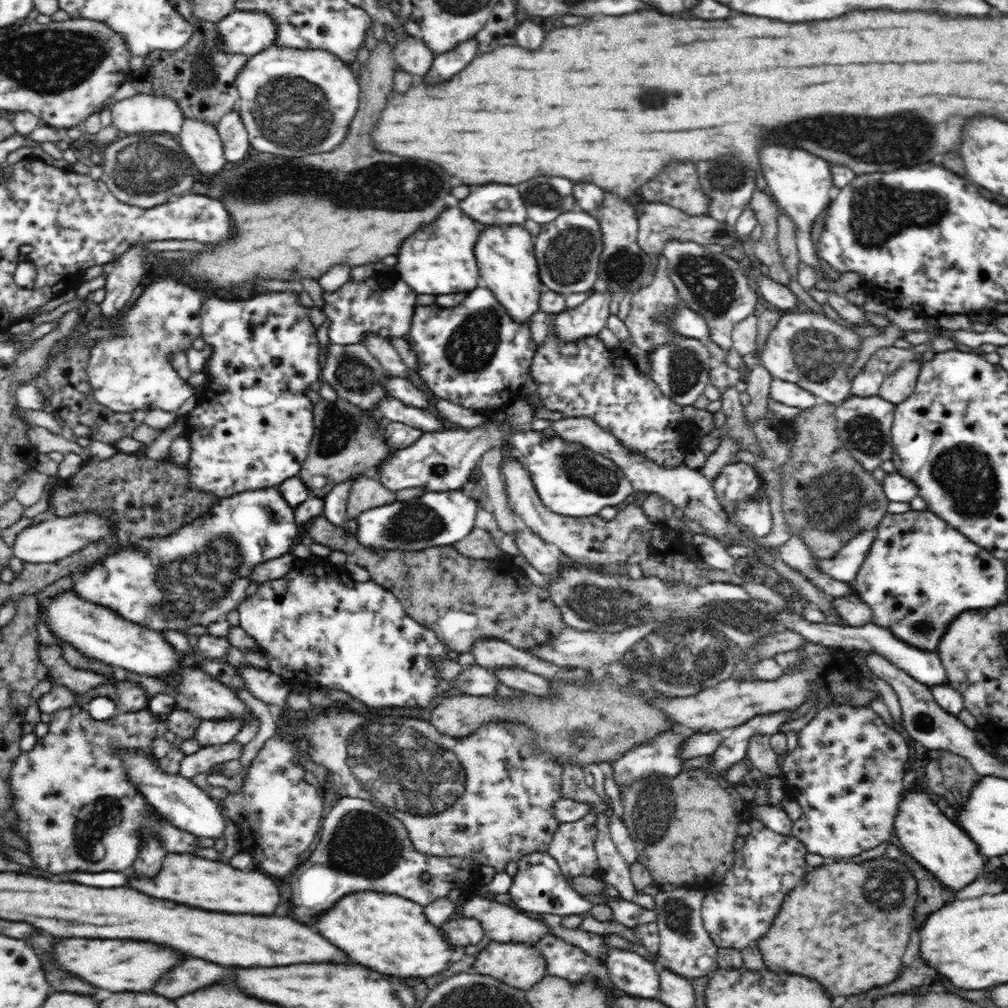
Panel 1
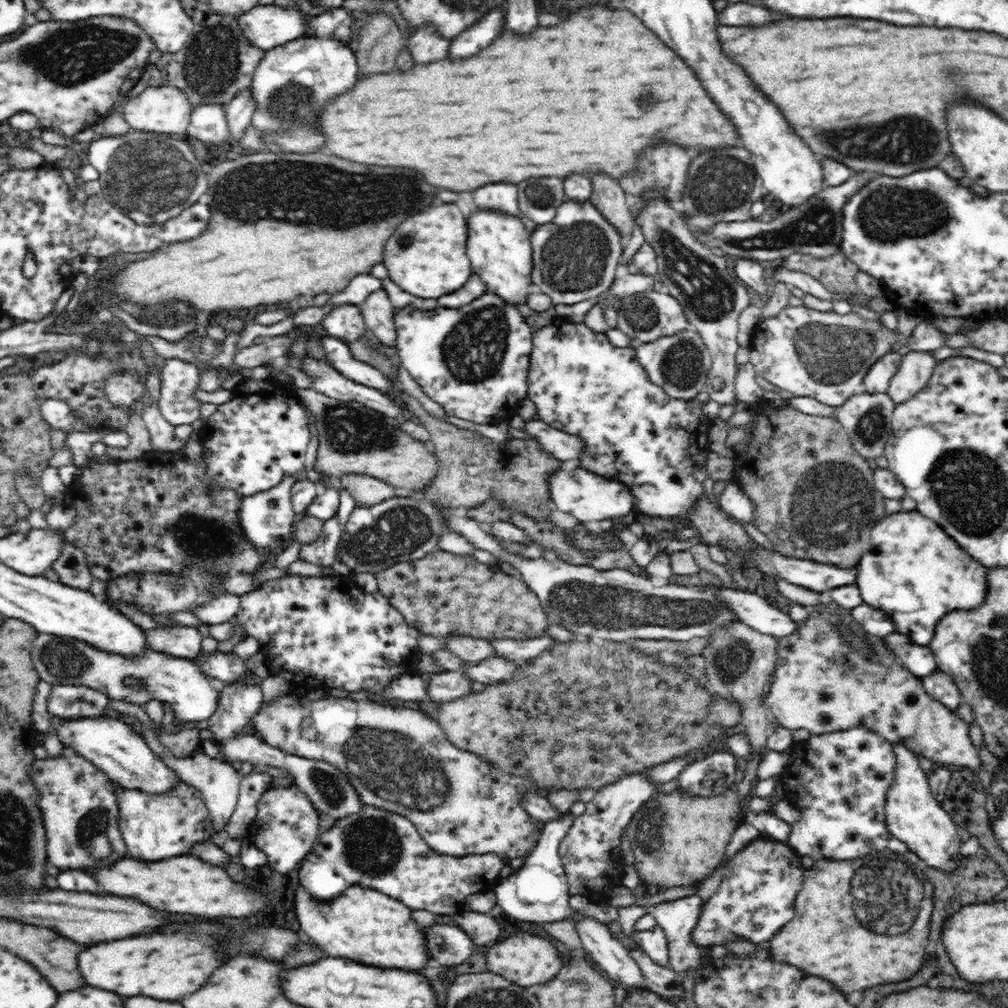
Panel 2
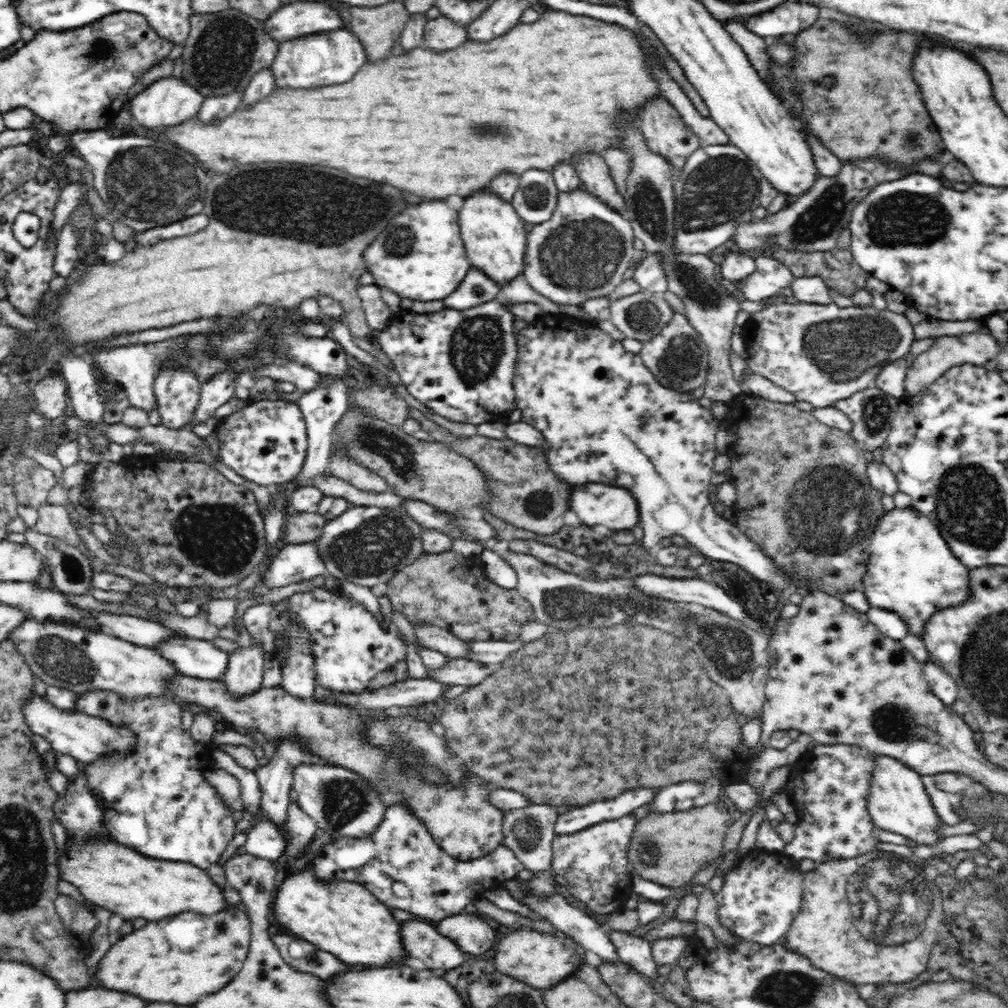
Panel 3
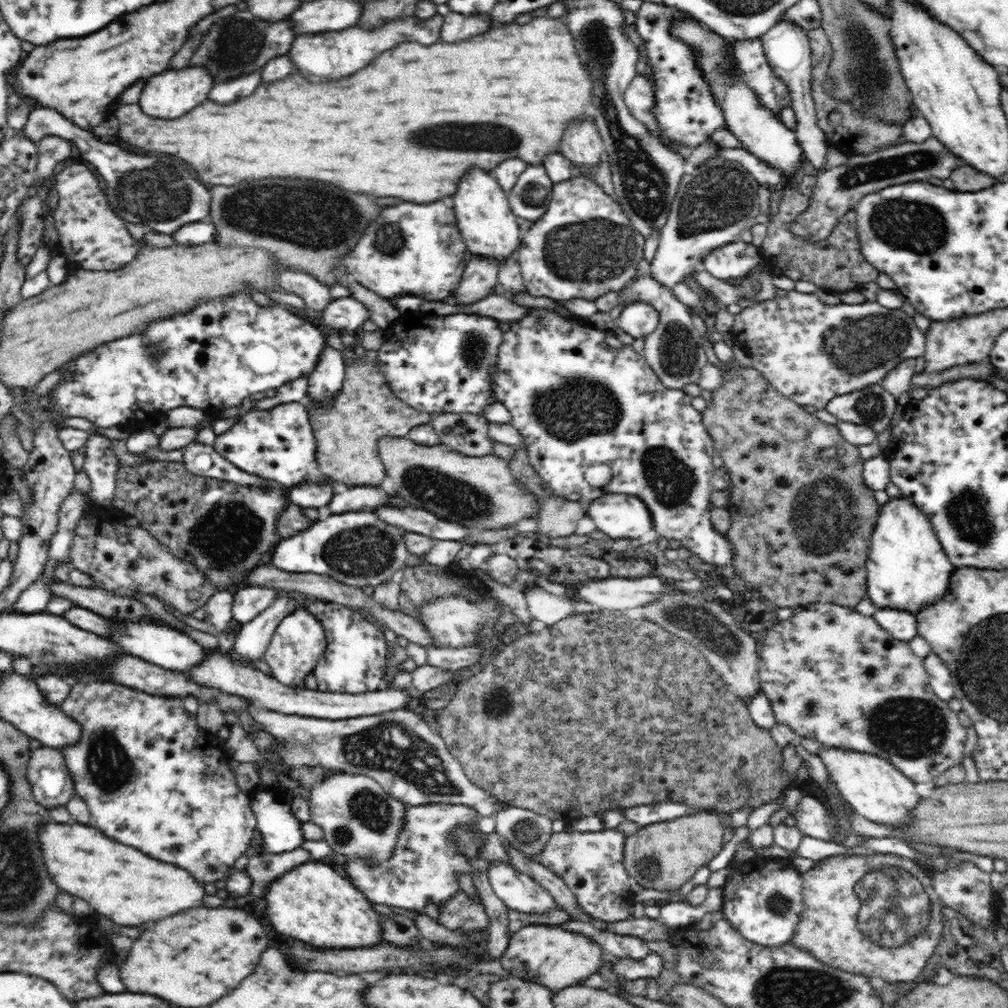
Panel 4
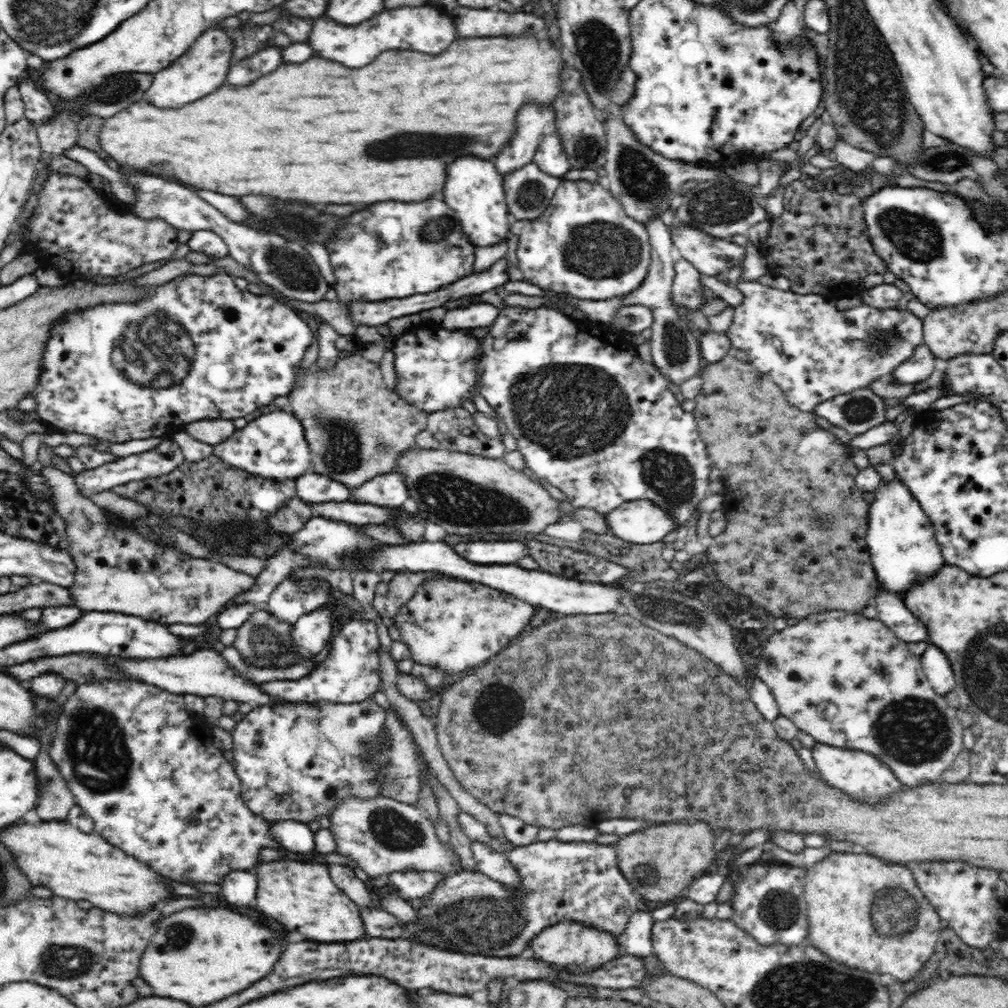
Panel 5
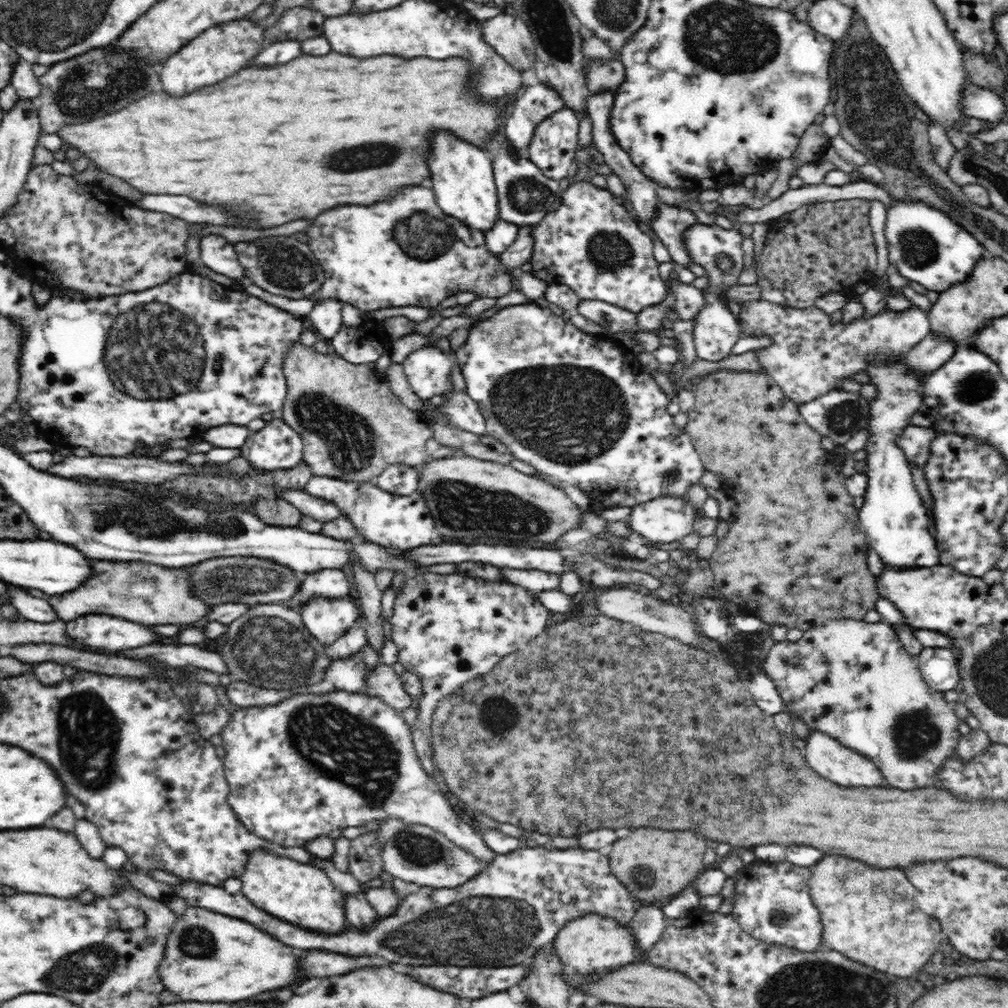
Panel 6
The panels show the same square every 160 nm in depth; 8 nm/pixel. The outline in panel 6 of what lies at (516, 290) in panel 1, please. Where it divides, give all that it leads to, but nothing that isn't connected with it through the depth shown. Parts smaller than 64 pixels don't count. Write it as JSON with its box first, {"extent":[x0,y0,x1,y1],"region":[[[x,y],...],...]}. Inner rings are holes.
{"extent":[432,134,499,232],"region":[[[436,134],[434,146],[436,154],[432,154],[432,184],[436,192],[438,206],[444,213],[461,220],[473,232],[490,230],[499,216],[498,193],[492,172],[492,162],[484,150],[472,146],[468,142],[460,142],[460,138],[452,138],[452,134]]]}

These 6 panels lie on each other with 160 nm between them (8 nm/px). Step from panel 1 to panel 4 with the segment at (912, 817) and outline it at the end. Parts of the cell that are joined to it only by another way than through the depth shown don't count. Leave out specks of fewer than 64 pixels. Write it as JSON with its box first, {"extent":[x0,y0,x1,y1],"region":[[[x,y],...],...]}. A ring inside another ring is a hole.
{"extent":[817,746,921,824],"region":[[[825,746],[818,750],[817,756],[821,758],[832,781],[836,782],[844,800],[860,816],[876,824],[902,824],[910,818],[912,808],[919,804],[921,797],[916,793],[915,783],[885,758]]]}

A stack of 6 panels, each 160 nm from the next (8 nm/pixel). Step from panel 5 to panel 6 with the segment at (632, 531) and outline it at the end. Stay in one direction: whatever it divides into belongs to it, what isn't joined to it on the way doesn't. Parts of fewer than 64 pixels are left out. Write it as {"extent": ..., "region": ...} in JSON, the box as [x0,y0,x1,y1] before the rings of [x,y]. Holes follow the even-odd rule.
{"extent":[630,497,698,544],"region":[[[659,497],[632,507],[630,526],[651,544],[679,543],[693,534],[698,512],[682,498]]]}

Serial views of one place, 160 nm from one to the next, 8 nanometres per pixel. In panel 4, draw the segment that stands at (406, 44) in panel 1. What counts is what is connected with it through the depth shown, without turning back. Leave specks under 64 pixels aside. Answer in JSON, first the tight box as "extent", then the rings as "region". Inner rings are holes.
{"extent":[442,10,494,42],"region":[[[451,10],[444,15],[442,40],[444,42],[460,42],[485,34],[493,28],[494,23],[488,14],[460,14]]]}

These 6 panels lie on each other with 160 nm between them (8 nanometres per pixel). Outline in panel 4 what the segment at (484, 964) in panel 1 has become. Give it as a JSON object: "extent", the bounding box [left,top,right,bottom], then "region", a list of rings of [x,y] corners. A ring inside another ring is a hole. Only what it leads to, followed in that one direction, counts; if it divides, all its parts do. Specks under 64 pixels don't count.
{"extent":[500,925,602,992],"region":[[[528,925],[521,927],[511,936],[508,948],[501,956],[500,964],[502,968],[510,970],[513,977],[541,984],[557,992],[564,987],[584,984],[592,974],[598,972],[602,965],[602,947],[589,936],[581,932],[564,930],[559,925]]]}

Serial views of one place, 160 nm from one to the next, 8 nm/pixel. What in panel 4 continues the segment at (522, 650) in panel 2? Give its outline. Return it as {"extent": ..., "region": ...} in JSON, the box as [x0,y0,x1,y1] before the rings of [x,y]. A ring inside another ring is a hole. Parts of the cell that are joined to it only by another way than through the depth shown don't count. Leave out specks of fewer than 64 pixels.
{"extent":[426,647,482,673],"region":[[[458,647],[458,648],[427,648],[426,664],[435,666],[442,671],[456,673],[460,668],[474,666],[479,661],[482,650],[480,647]]]}

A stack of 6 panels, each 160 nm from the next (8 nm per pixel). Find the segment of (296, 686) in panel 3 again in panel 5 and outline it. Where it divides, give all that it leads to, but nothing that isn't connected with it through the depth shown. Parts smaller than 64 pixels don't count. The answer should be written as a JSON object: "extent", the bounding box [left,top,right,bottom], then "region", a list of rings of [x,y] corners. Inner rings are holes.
{"extent":[293,607,335,659],"region":[[[320,607],[304,614],[293,624],[293,648],[300,659],[310,658],[324,650],[333,634],[335,608]]]}

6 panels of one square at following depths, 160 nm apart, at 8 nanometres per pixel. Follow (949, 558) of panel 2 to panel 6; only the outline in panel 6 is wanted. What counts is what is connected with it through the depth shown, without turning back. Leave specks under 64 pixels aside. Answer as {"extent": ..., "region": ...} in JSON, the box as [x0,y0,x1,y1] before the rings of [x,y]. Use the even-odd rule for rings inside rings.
{"extent":[859,357,939,572],"region":[[[901,357],[896,361],[887,361],[886,364],[872,364],[867,369],[869,377],[868,384],[876,388],[876,395],[868,400],[868,424],[866,430],[868,439],[864,446],[866,451],[866,472],[867,478],[864,504],[860,508],[859,524],[864,530],[869,548],[874,548],[886,568],[902,572],[904,569],[928,569],[939,565],[939,550],[936,549],[935,539],[928,531],[928,514],[924,508],[924,502],[914,487],[912,471],[907,461],[905,452],[897,444],[898,435],[905,427],[914,425],[911,418],[916,413],[921,413],[924,407],[923,386],[925,385],[926,374],[916,374]]]}

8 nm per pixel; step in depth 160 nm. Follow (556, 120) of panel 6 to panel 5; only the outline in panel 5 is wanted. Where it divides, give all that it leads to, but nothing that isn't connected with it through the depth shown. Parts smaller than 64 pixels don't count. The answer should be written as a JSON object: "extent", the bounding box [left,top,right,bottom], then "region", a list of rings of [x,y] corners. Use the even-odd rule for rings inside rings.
{"extent":[533,132,571,179],"region":[[[550,132],[541,138],[533,162],[546,174],[562,179],[571,169],[564,145],[557,132]]]}

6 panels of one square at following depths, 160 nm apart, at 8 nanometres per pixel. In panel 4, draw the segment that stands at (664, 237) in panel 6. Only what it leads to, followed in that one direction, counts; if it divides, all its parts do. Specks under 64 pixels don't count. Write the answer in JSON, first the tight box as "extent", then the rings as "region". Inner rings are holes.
{"extent":[700,240,760,280],"region":[[[738,240],[715,248],[708,256],[704,256],[700,267],[714,278],[727,280],[747,276],[760,263],[760,248]]]}

